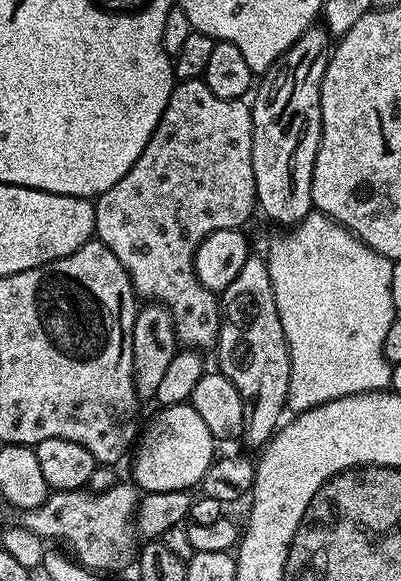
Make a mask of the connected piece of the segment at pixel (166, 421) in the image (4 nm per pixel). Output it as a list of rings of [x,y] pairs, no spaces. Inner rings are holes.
[[[191,403],[160,407],[159,413],[142,429],[134,449],[135,465],[131,472],[134,483],[144,493],[168,492],[194,489],[202,481],[205,470],[209,470],[211,461],[216,459],[217,441],[209,434],[209,426],[205,426],[201,414]],[[139,448],[139,449],[138,449]]]

